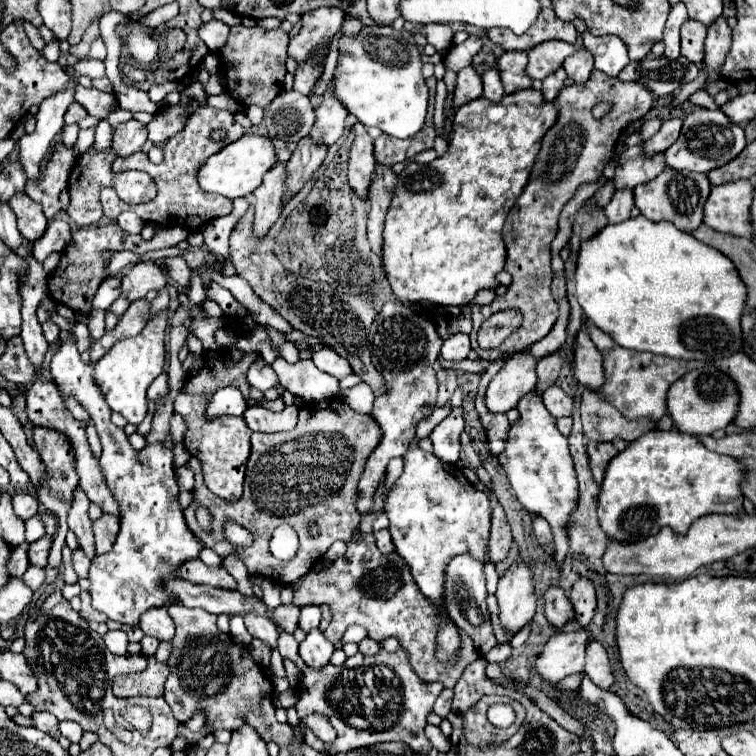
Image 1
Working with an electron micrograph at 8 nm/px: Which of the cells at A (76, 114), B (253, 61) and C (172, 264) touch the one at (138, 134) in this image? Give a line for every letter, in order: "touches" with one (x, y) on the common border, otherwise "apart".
A: apart
B: apart
C: apart

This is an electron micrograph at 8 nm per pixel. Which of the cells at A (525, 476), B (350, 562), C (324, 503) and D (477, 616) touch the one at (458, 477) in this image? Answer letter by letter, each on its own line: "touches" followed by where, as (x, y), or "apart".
A: apart
B: touches (415, 581)
C: apart
D: touches (447, 566)

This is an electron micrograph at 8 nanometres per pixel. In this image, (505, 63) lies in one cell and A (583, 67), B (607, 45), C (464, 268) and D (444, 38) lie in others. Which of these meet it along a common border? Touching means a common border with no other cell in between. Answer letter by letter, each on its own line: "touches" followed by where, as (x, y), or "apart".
A: apart
B: apart
C: touches (517, 90)
D: apart

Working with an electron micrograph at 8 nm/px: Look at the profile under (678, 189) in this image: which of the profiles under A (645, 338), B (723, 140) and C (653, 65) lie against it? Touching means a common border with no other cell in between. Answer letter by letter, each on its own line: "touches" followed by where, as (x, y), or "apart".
A: touches (667, 221)
B: touches (688, 170)
C: apart

